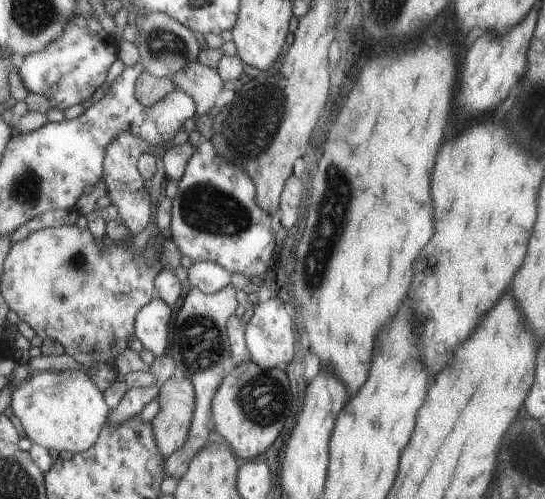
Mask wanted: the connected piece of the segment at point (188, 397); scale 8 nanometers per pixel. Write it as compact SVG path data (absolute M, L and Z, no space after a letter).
M176 375L160 386L159 413L152 419L155 439L165 459L183 447L197 406L190 379Z

